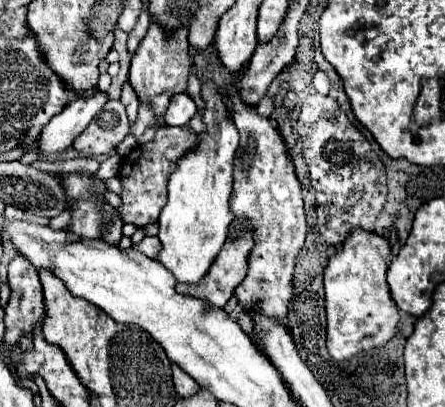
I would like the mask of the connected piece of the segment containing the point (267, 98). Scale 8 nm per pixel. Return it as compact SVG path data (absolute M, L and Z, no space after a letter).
M265 93L265 95L259 99L259 103L255 105L255 109L259 111L259 115L269 117L269 115L271 115L271 111L273 111L273 97L271 97L269 93Z

